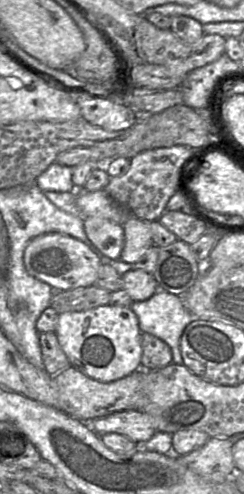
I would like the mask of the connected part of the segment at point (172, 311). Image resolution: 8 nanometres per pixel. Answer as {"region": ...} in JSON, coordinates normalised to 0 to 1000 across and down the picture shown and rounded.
{"region":[[[643,589],[602,607],[545,609],[533,621],[566,644],[574,670],[676,690],[705,709],[705,735],[746,739],[742,678],[795,648],[746,603],[680,589]]]}

